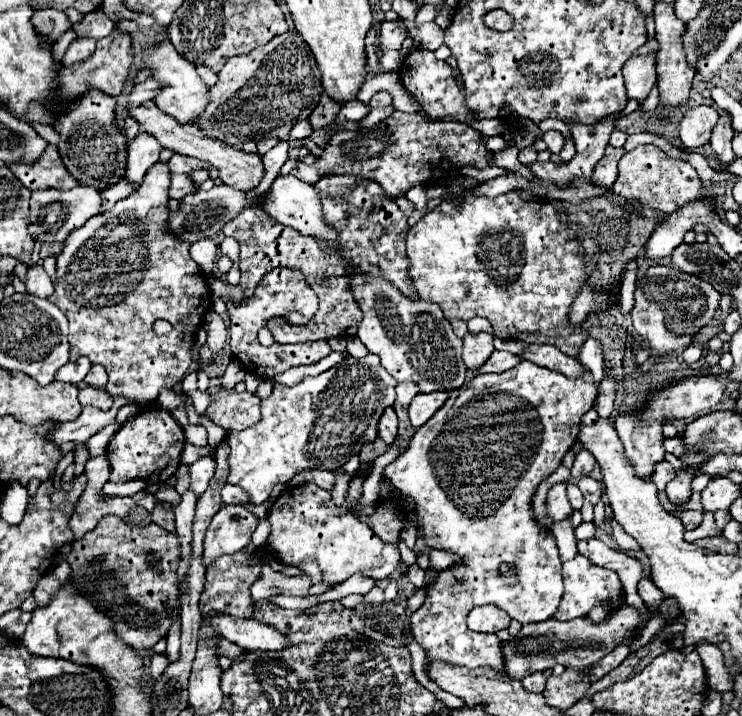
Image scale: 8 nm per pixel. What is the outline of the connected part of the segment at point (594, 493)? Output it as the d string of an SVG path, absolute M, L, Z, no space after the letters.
M584 476L584 478L578 480L578 488L580 488L582 494L584 494L584 508L580 510L580 512L582 512L582 520L584 520L584 522L592 522L592 518L594 518L592 508L594 508L594 504L596 504L596 502L600 500L600 496L602 496L602 484L600 484L598 480L590 478L590 476Z

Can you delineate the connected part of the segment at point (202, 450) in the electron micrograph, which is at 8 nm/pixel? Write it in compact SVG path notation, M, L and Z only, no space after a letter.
M185 443L182 454L181 463L190 465L201 457L210 456L215 447L207 445L205 447L195 447L189 443Z

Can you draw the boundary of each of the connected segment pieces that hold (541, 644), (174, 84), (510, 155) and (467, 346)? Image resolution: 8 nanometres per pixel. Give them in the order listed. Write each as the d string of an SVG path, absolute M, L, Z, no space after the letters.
M624 604L600 624L592 624L588 618L574 618L574 620L566 620L566 622L552 618L546 622L524 624L522 630L518 632L518 636L514 636L506 644L502 644L504 670L514 680L522 680L524 676L528 676L536 670L544 672L548 668L554 668L556 664L562 664L564 668L584 670L584 668L596 664L604 654L612 652L614 646L620 644L624 638L632 636L638 622L640 622L638 612L634 608L630 608L628 604Z
M160 40L154 44L148 44L142 48L142 62L144 62L144 70L150 70L154 80L160 82L160 92L154 98L154 102L160 106L162 112L174 116L180 124L188 124L192 122L192 118L196 118L200 112L204 112L208 98L208 86L200 82L198 74L196 74L196 66L190 64L188 60L184 60L174 46L170 44L170 40Z
M510 146L504 152L494 154L494 162L496 162L496 166L502 166L502 168L506 168L506 170L510 170L510 172L514 172L514 174L530 180L530 182L536 180L536 176L530 172L530 168L518 162L518 150L514 146Z
M480 332L480 334L466 334L464 336L464 348L462 348L462 360L466 364L466 368L470 370L480 370L480 366L490 358L490 354L494 352L494 344L492 344L494 336Z

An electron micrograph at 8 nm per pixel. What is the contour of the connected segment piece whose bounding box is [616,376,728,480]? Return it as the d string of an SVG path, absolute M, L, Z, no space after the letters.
M692 376L688 380L676 382L672 386L666 386L662 392L650 396L644 412L640 416L624 414L616 418L616 432L624 444L624 454L630 460L630 464L636 470L636 476L650 480L654 466L664 460L664 448L662 448L662 424L668 418L684 418L694 416L702 410L708 410L716 406L726 390L726 378L720 376Z

